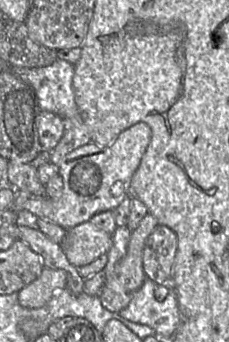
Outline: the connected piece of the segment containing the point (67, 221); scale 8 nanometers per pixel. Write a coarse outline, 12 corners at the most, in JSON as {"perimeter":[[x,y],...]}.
{"perimeter":[[138,122],[58,164],[61,196],[23,210],[66,230],[113,211],[152,136]]}

